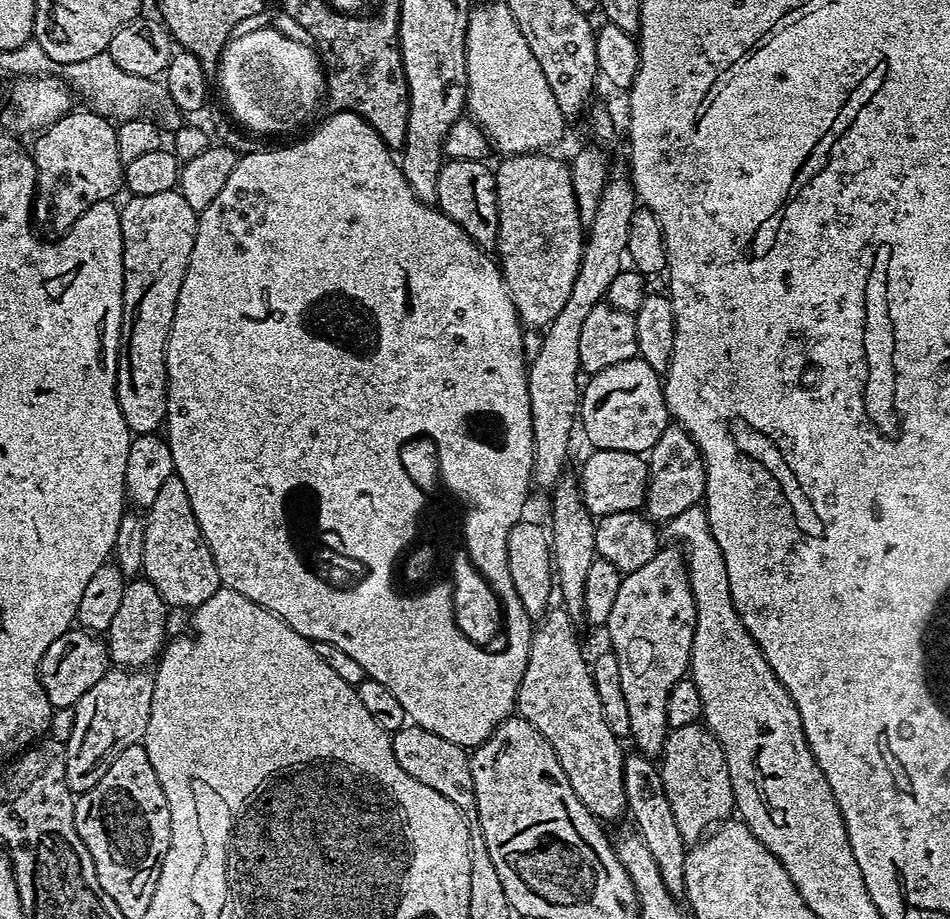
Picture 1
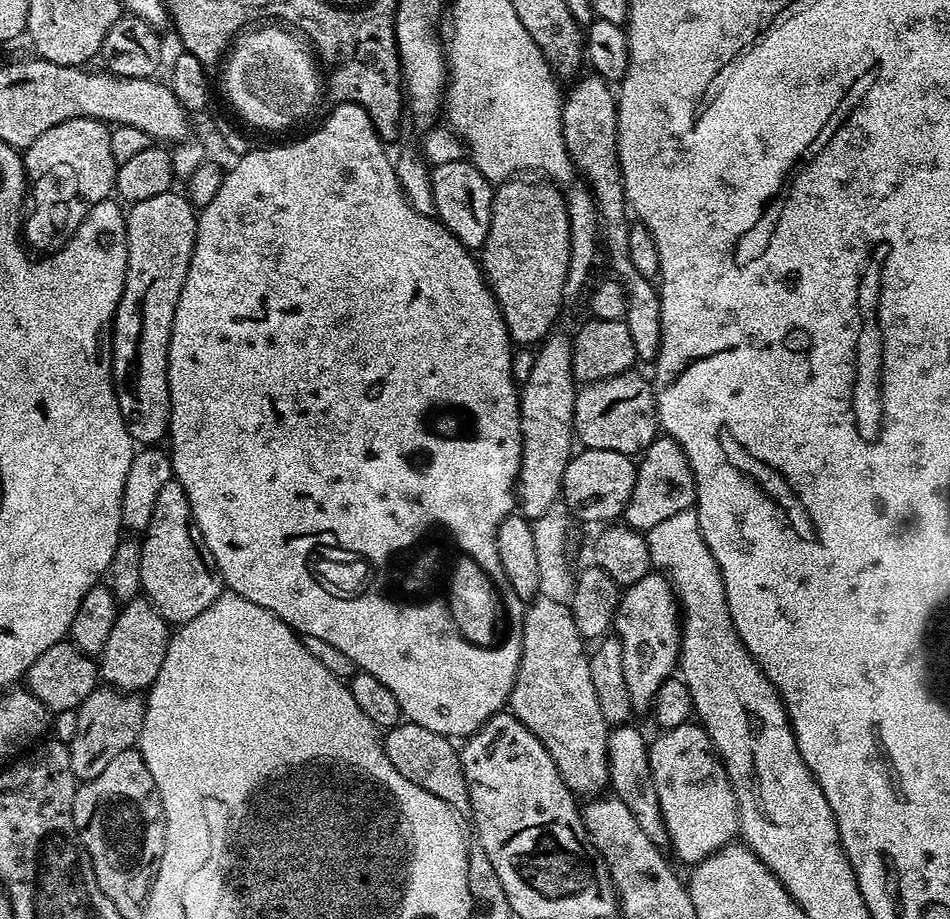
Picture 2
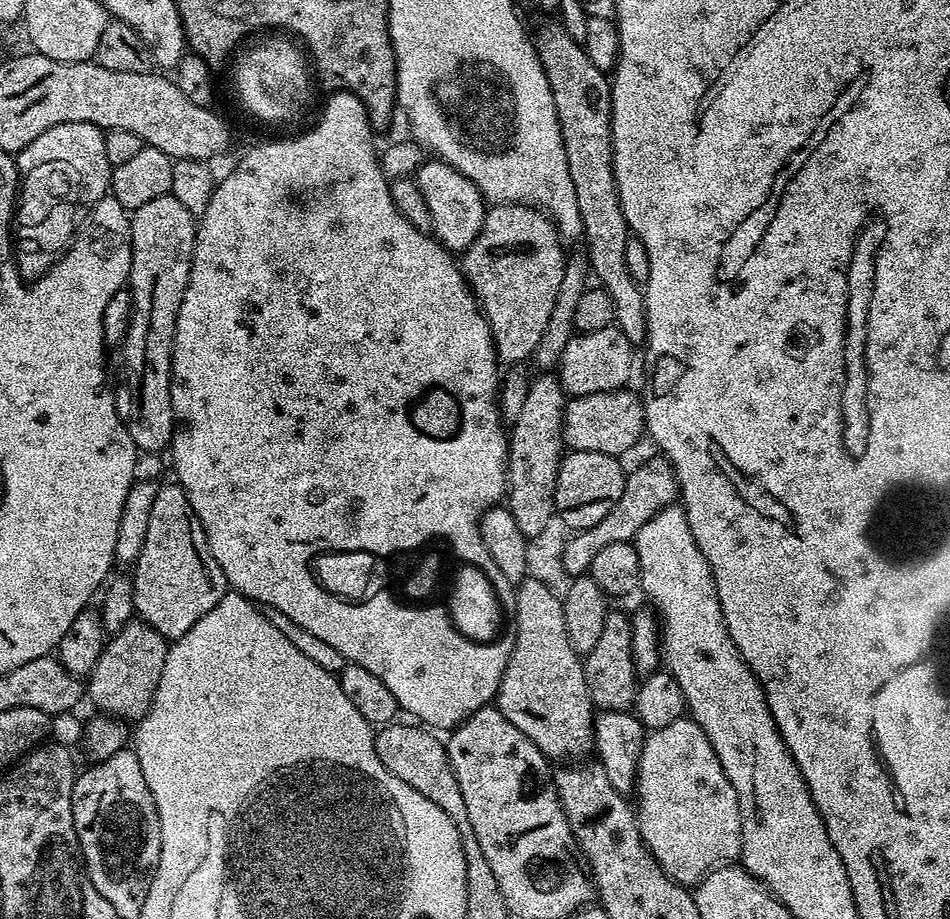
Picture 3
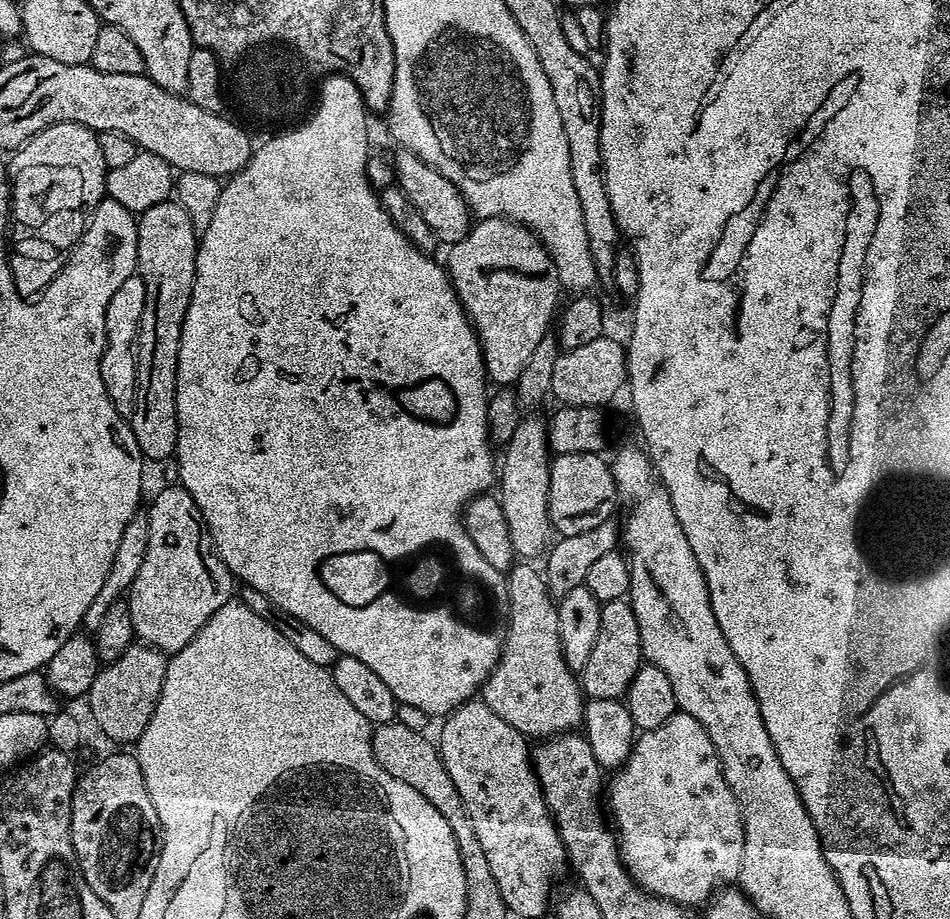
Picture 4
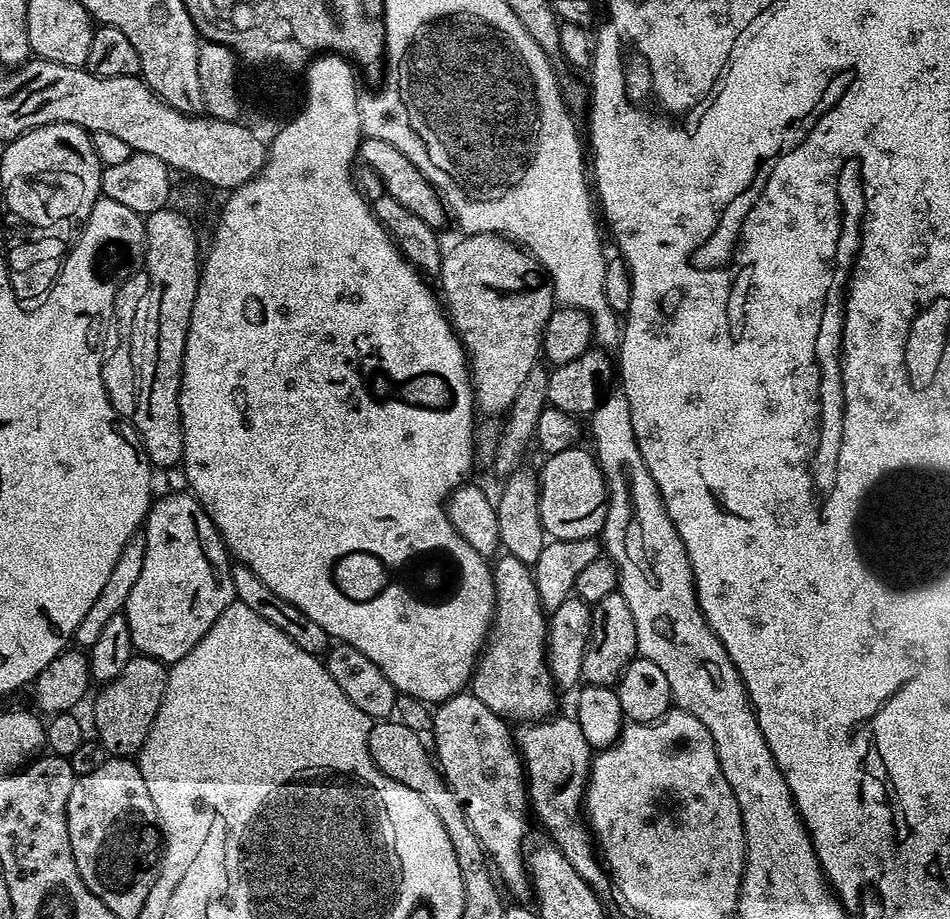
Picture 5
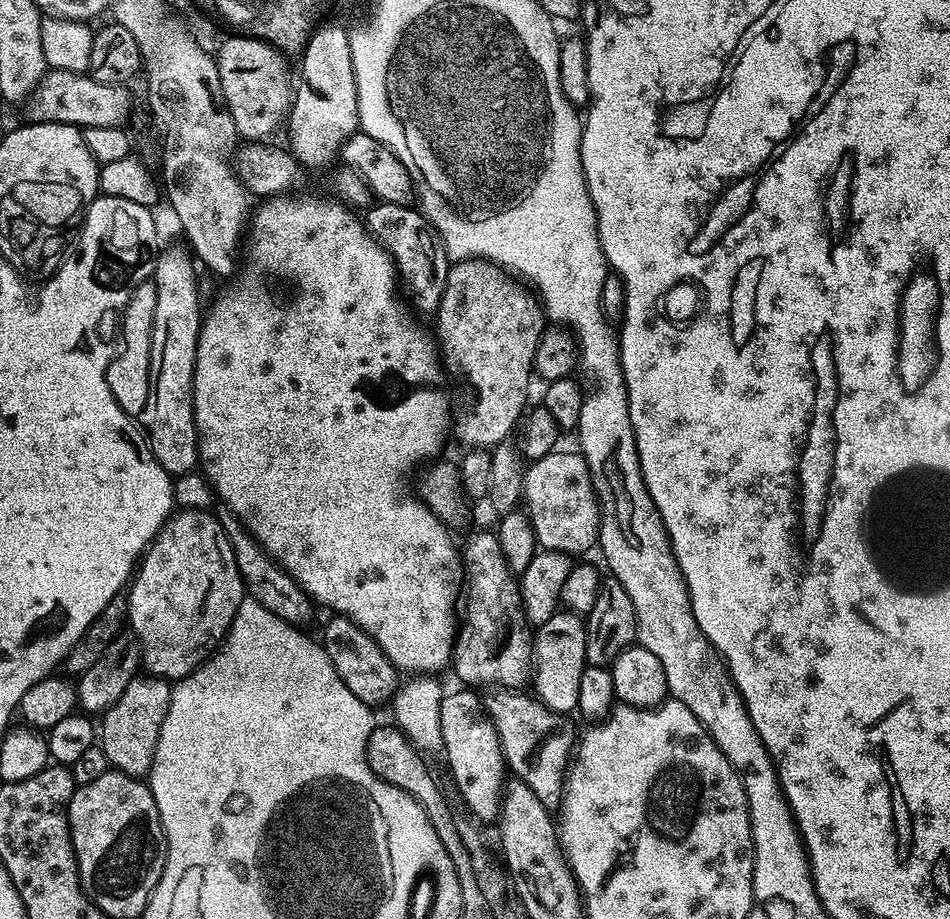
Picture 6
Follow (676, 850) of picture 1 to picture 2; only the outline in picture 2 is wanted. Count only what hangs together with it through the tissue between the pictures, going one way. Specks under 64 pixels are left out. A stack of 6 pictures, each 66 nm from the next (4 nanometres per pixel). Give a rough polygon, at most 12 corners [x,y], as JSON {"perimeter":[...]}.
{"perimeter":[[635,723],[608,733],[608,783],[660,849],[669,847],[649,741]]}

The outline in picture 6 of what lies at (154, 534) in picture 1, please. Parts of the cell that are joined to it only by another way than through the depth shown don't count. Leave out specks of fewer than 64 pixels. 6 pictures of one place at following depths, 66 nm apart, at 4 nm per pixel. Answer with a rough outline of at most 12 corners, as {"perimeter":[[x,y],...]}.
{"perimeter":[[183,508],[134,572],[126,624],[175,682],[246,598],[219,519]]}

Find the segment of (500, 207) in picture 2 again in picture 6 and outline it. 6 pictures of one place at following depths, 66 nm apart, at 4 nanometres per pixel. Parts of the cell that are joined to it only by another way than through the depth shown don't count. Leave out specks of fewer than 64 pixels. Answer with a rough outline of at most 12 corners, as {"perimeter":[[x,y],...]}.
{"perimeter":[[481,258],[448,269],[434,330],[491,449],[525,413],[546,327],[537,293]]}

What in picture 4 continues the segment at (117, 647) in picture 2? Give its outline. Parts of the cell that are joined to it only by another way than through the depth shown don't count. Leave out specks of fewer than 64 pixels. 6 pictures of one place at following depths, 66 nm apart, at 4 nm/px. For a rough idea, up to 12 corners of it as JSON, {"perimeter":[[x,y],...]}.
{"perimeter":[[133,642],[86,703],[100,732],[132,746],[158,706],[169,657]]}

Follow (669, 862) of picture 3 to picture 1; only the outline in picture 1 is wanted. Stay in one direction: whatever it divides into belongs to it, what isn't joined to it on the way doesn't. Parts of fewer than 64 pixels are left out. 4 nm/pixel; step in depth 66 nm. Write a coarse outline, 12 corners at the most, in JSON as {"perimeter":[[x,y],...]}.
{"perimeter":[[707,727],[671,729],[658,767],[678,834],[733,815],[730,770]]}

